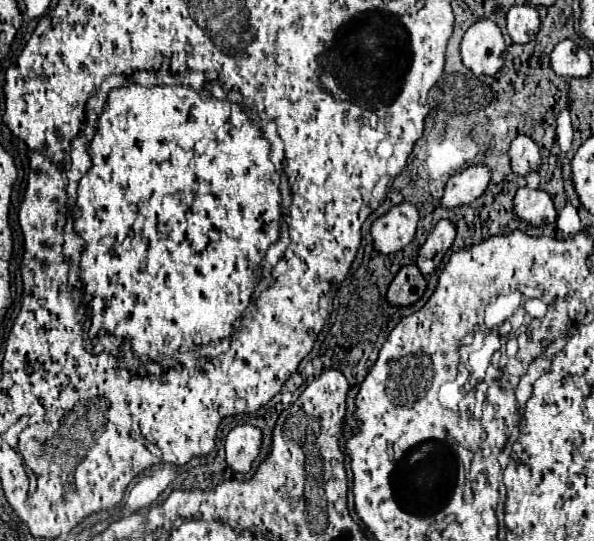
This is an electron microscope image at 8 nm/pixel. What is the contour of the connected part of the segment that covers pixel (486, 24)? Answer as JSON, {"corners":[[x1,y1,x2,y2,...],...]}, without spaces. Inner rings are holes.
{"corners":[[481,18,475,24,471,24,463,36,461,58,463,64,475,76,493,76,495,72,499,72,505,64,505,54,507,46,503,34,499,26,489,18]]}

